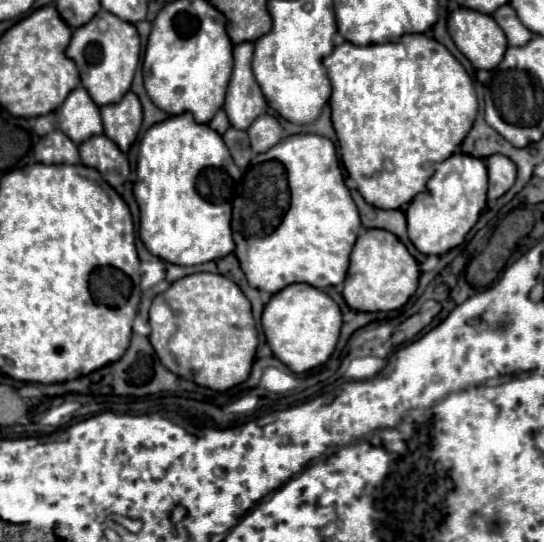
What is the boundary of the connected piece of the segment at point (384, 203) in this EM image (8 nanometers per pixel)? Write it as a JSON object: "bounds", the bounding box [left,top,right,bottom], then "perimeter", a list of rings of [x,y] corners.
{"bounds":[324,35,478,209],"perimeter":[[[406,35],[396,43],[366,47],[346,41],[324,59],[324,65],[332,83],[330,109],[342,165],[356,181],[358,193],[368,205],[378,209],[400,209],[408,205],[424,191],[426,181],[436,171],[432,167],[458,151],[476,119],[478,99],[470,75],[442,43],[428,35]]]}

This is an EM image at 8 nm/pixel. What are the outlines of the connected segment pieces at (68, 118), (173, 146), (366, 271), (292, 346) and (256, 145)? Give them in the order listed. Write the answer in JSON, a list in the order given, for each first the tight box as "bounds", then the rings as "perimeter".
[{"bounds":[58,87,102,145],"perimeter":[[[76,87],[66,97],[58,109],[58,125],[76,145],[102,133],[100,109],[90,95],[86,95],[84,87]]]},{"bounds":[134,113,242,265],"perimeter":[[[190,113],[168,117],[162,123],[152,125],[142,143],[138,155],[134,197],[140,207],[140,239],[146,249],[174,265],[200,265],[220,257],[226,257],[234,251],[230,215],[232,215],[232,181],[240,179],[242,171],[230,159],[230,151],[222,143],[222,137],[212,131],[208,125],[194,121]]]},{"bounds":[344,229,420,311],"perimeter":[[[366,229],[350,255],[348,277],[344,281],[344,299],[354,311],[394,311],[406,305],[418,287],[420,269],[416,259],[396,235],[384,229]]]},{"bounds":[262,283,342,373],"perimeter":[[[294,283],[272,295],[262,313],[262,329],[272,353],[294,373],[304,373],[328,361],[342,327],[338,305],[320,289],[306,283]]]},{"bounds":[248,115,282,153],"perimeter":[[[260,115],[248,129],[250,135],[250,147],[254,153],[268,151],[282,139],[282,127],[280,123],[270,115]]]}]

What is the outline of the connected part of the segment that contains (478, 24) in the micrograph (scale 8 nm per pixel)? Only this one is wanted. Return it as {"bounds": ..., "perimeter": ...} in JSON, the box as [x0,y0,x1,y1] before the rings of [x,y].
{"bounds":[448,9,508,69],"perimeter":[[[456,9],[448,19],[448,33],[474,69],[494,69],[508,49],[498,23],[478,11]]]}

